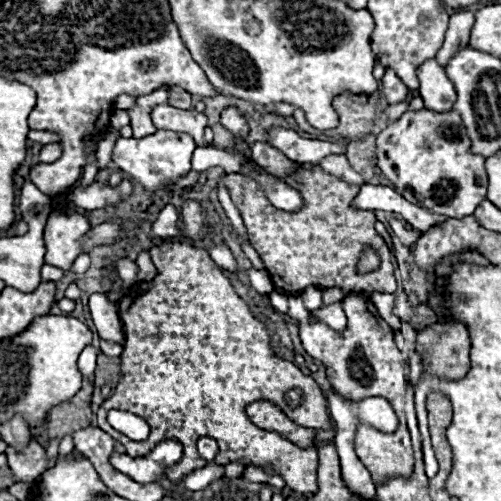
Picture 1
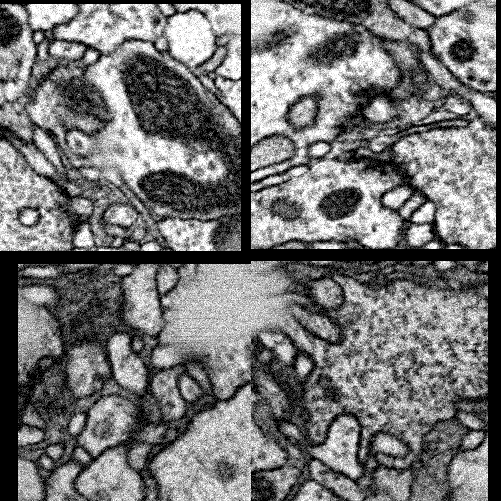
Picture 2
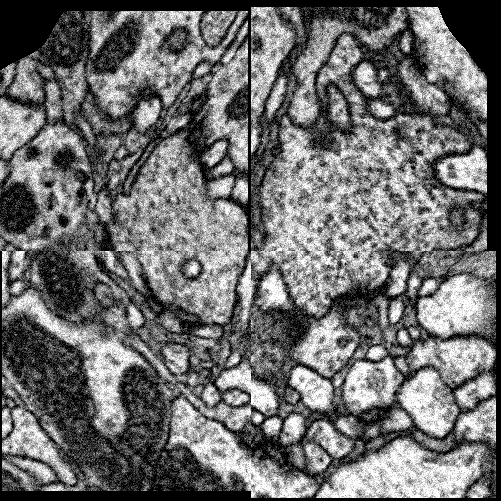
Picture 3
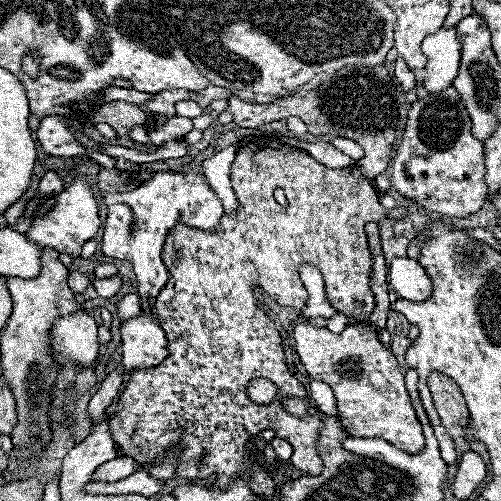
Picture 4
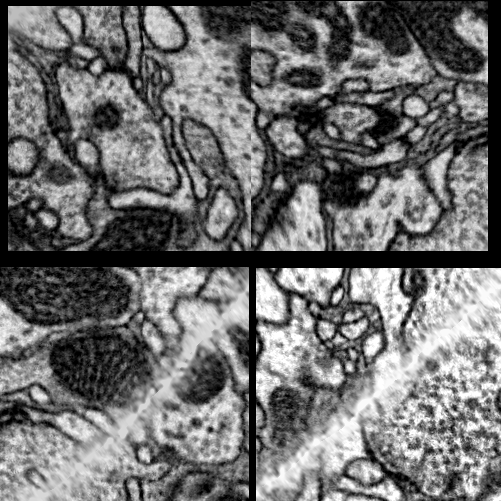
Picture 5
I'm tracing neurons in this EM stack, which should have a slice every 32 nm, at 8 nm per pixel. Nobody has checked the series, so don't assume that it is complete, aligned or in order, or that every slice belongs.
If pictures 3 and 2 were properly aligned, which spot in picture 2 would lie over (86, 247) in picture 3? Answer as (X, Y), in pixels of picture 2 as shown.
(19, 113)

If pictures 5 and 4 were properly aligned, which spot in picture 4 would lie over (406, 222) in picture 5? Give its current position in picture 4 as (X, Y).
(188, 212)

